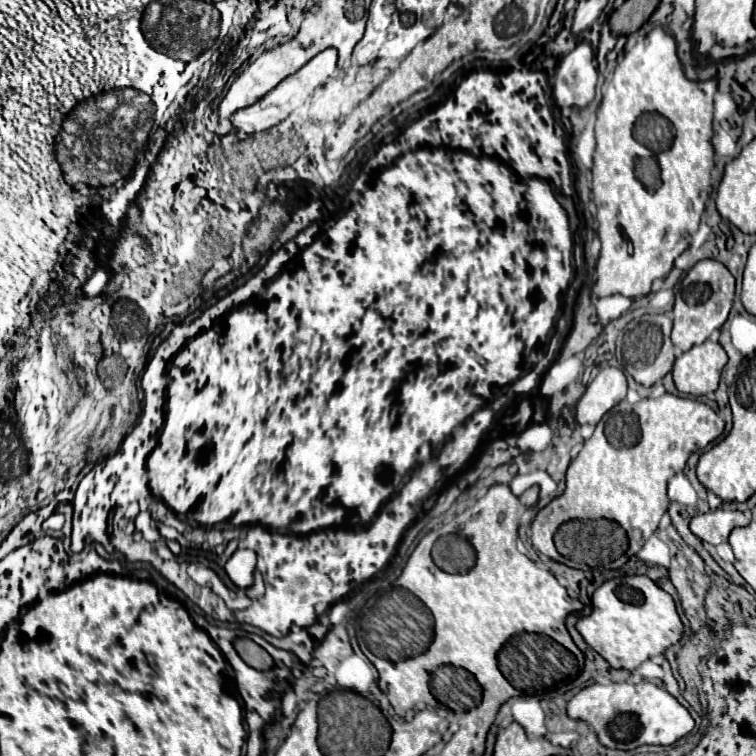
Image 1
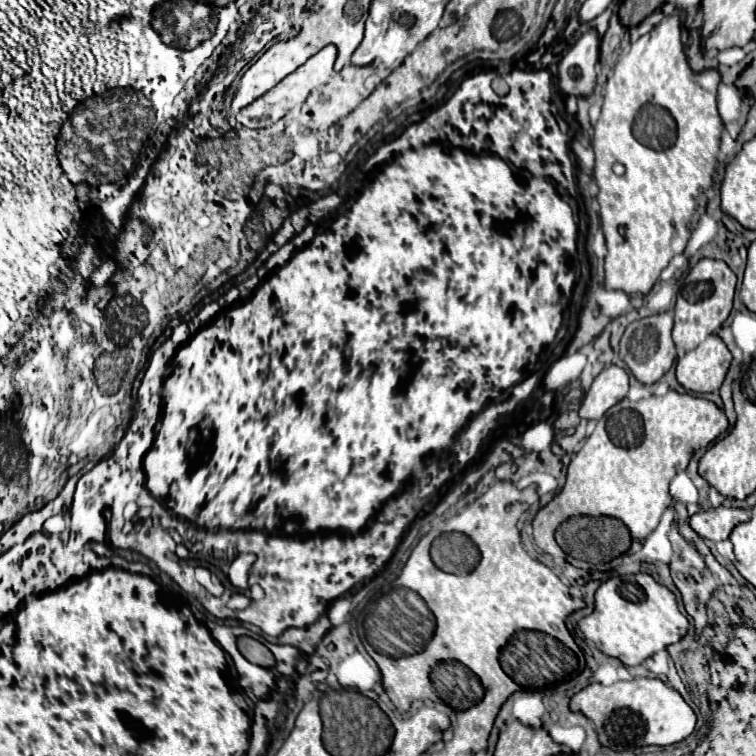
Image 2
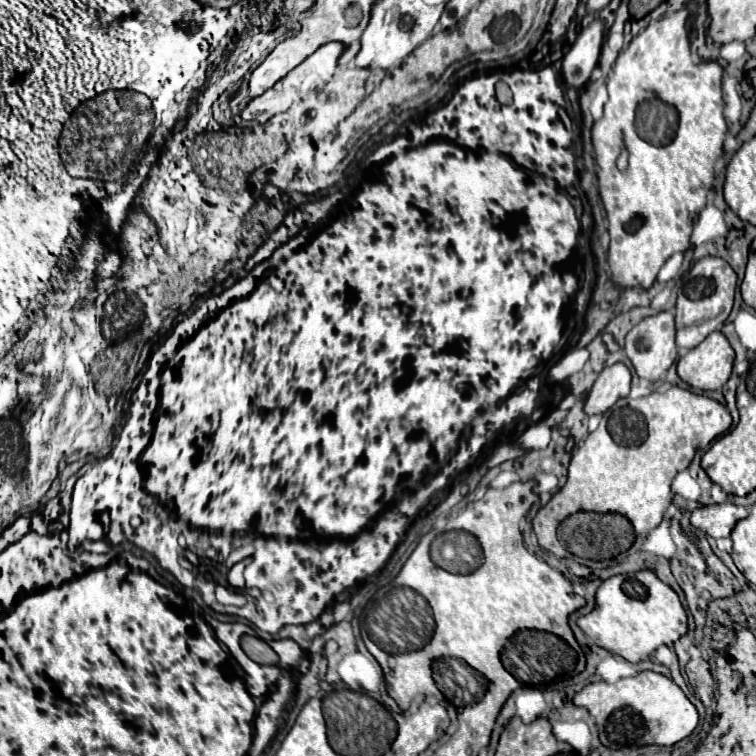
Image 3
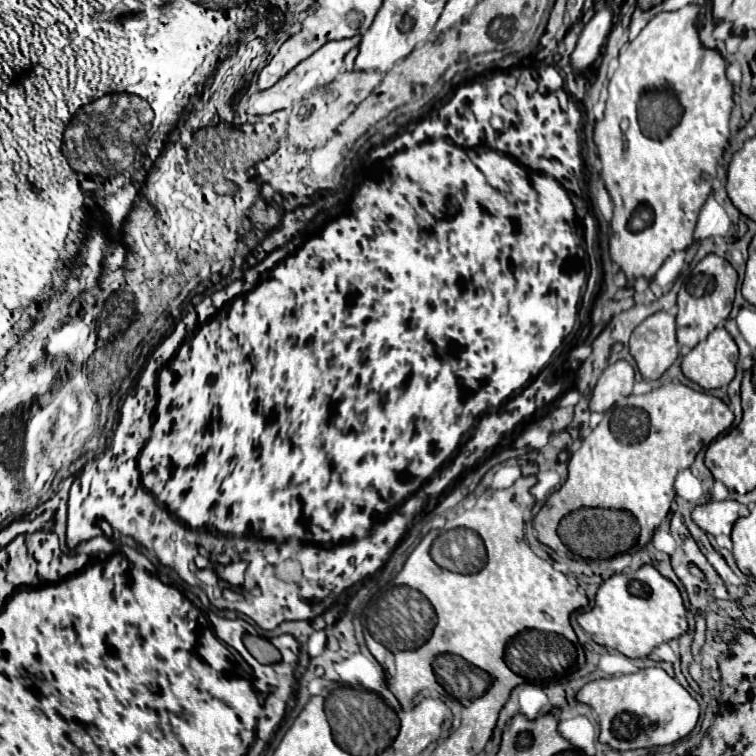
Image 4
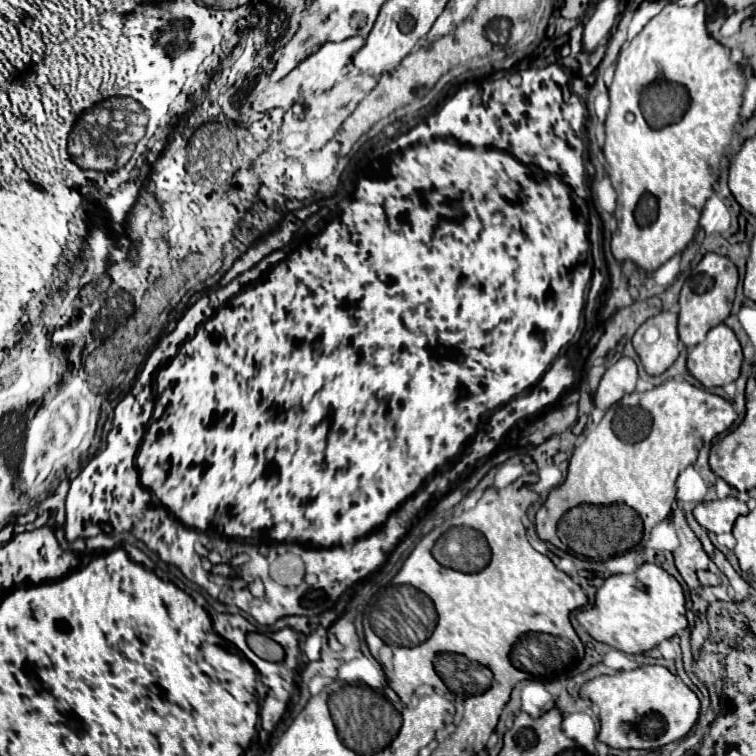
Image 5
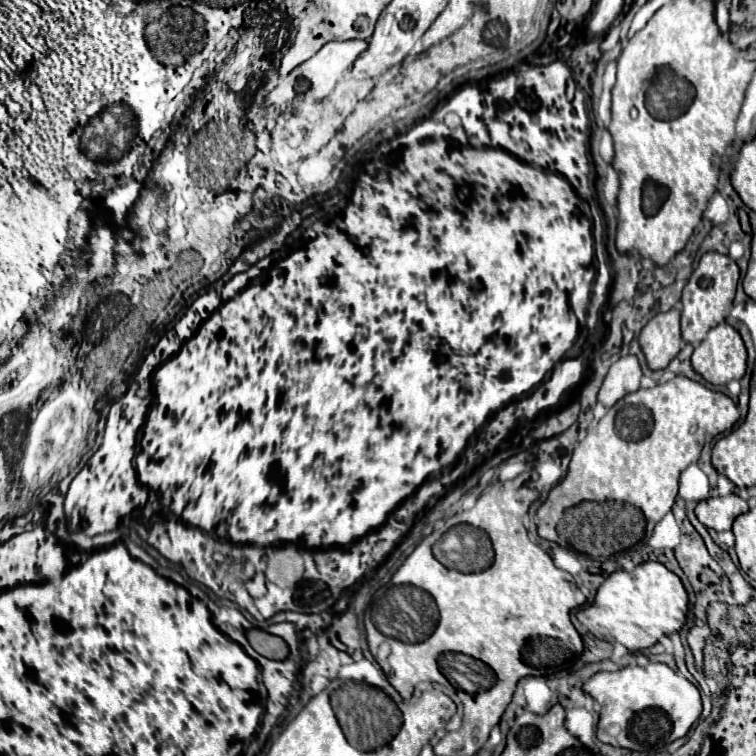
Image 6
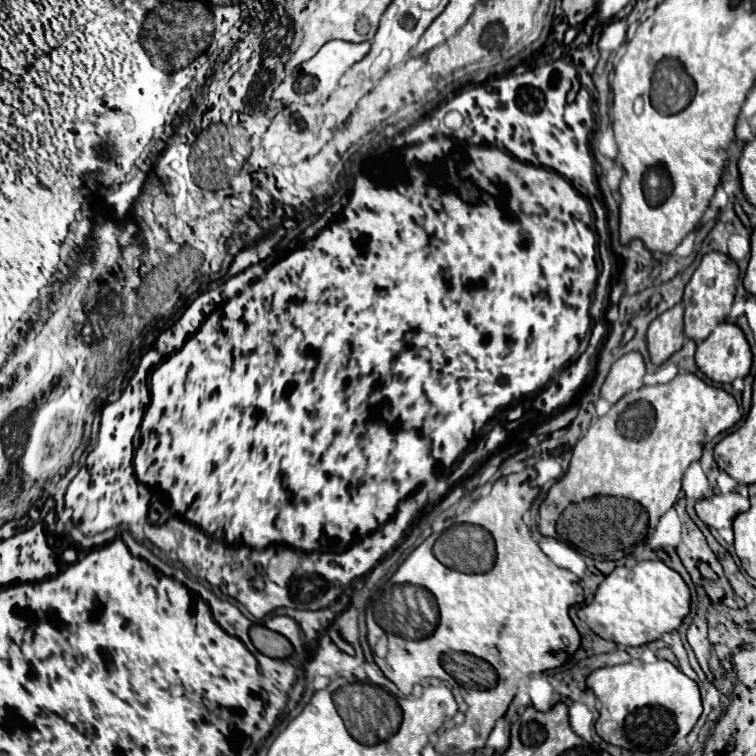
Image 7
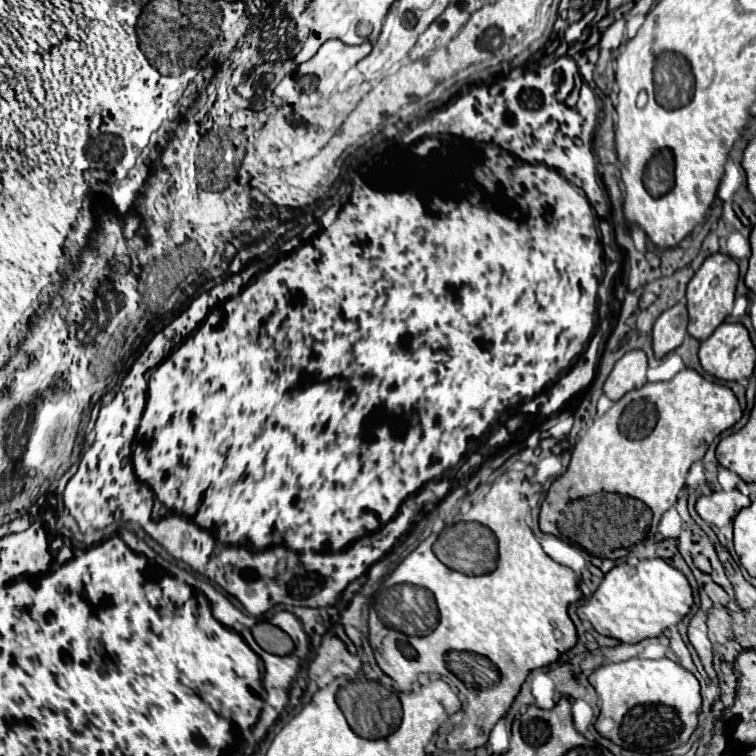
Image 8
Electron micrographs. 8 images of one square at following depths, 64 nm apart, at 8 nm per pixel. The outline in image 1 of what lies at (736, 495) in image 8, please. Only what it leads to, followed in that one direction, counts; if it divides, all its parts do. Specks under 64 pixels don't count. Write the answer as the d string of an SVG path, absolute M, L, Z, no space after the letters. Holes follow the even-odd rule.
M722 508L694 516L690 520L690 530L702 542L708 542L714 546L728 542L730 532L740 526L748 526L748 518L738 510L722 510Z

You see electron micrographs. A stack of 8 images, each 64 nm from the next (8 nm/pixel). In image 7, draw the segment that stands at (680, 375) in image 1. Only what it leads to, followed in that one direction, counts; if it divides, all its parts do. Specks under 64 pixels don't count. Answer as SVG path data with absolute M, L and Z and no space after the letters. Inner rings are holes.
M722 322L718 324L710 336L698 344L696 348L696 366L704 372L704 376L708 376L714 382L720 384L730 384L734 378L744 378L750 372L750 364L752 364L752 354L750 354L750 346L742 334L742 330L734 324Z

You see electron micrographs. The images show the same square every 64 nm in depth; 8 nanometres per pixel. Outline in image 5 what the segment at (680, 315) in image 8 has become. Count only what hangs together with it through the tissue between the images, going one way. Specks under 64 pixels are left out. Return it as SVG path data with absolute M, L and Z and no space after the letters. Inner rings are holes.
M660 312L648 318L632 338L634 350L650 376L660 376L666 372L680 354L676 320L676 312Z

